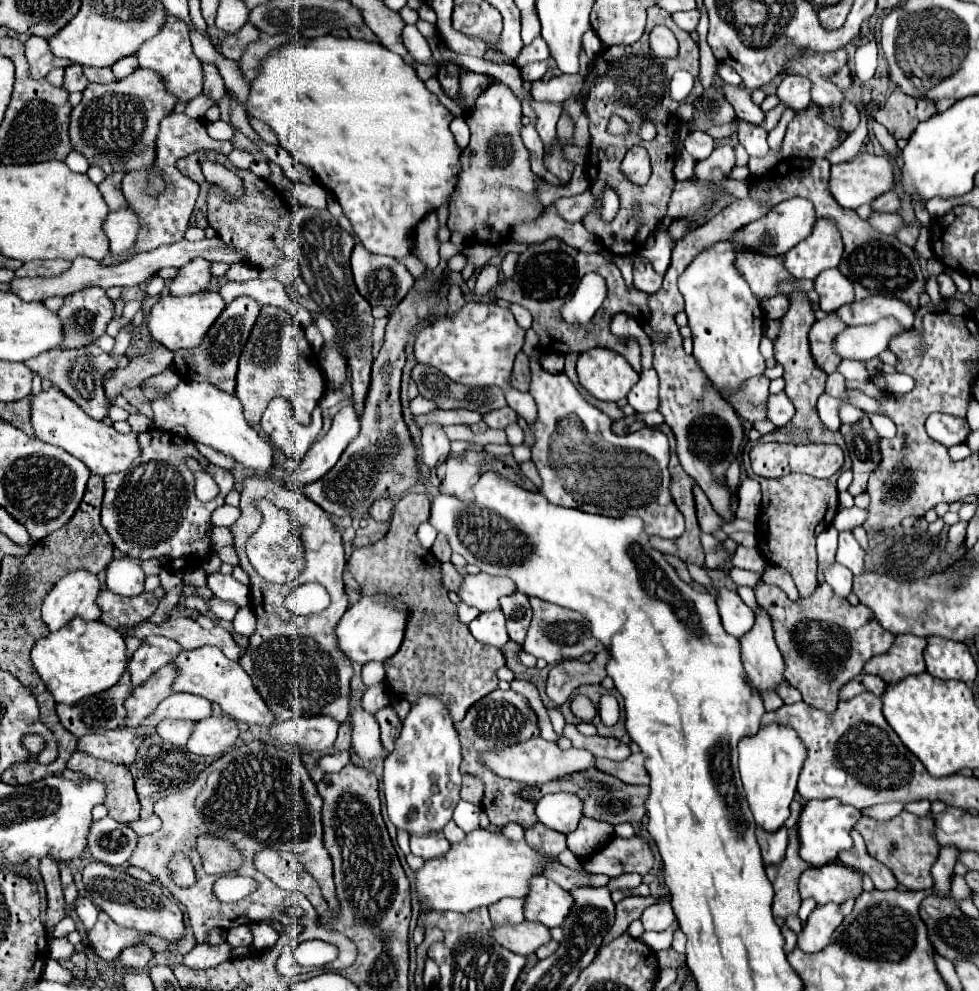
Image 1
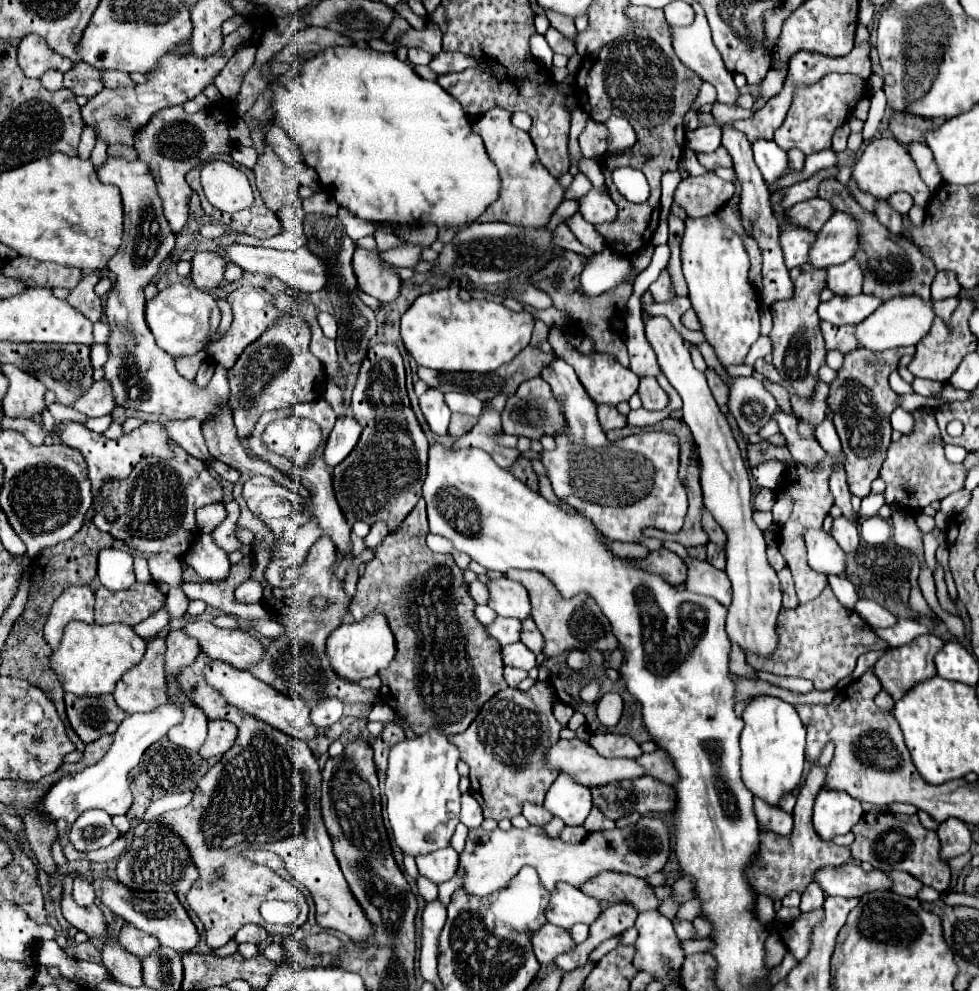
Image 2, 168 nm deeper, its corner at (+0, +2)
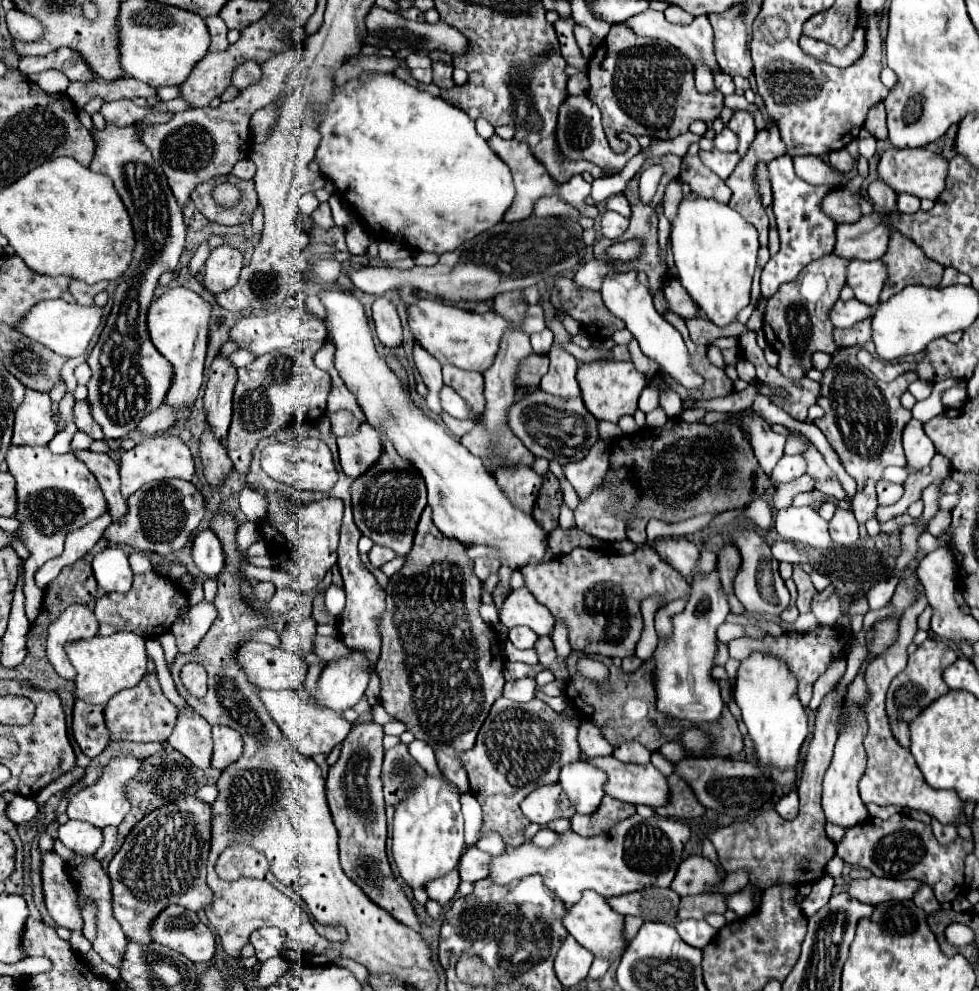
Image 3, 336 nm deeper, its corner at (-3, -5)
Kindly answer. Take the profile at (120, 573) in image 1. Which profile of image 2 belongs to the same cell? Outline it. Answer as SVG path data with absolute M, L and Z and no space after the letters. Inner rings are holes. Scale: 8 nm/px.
M104 548L98 554L98 578L108 590L124 590L136 582L132 554L118 548Z

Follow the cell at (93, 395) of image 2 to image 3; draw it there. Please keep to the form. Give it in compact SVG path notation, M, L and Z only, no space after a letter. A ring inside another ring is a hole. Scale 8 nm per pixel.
M77 401L73 407L73 413L75 413L75 423L79 431L85 431L93 439L103 439L103 431L99 429L99 425L95 425L91 417L91 405L87 405L87 401Z

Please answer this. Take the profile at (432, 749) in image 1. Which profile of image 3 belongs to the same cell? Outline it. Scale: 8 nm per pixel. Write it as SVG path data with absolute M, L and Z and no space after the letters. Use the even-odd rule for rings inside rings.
M427 775L395 807L393 817L393 857L401 877L409 887L425 887L427 881L449 873L463 851L463 815L459 793L441 775Z

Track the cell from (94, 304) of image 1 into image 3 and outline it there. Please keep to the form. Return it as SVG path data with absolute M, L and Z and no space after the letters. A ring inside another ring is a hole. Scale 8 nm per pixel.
M71 281L69 291L71 291L71 295L75 297L75 301L77 301L79 305L91 307L91 305L95 305L95 303L93 303L95 295L97 295L99 291L105 291L105 287L107 287L107 281L99 281L99 283L95 283L95 285L87 285L87 283L83 283L83 281Z

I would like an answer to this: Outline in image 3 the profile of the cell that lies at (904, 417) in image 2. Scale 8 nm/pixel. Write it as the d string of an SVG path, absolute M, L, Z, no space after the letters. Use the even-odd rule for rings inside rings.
M911 419L903 429L903 449L909 473L917 473L927 467L935 455L933 441L925 435L923 425L917 419Z

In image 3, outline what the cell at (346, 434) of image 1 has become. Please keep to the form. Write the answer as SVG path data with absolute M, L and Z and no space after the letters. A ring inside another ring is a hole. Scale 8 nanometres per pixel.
M367 421L361 423L357 433L337 437L337 447L339 447L341 469L345 475L353 479L365 473L367 467L371 467L383 453L381 439Z

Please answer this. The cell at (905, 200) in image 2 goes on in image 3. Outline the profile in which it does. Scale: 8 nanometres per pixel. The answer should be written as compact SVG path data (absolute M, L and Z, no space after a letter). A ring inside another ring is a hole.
M901 193L897 197L897 211L899 213L915 213L915 211L919 211L919 199L913 197L913 195Z

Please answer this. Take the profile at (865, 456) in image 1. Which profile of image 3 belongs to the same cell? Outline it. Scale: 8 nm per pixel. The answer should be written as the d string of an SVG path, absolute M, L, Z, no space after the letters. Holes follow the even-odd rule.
M837 349L831 367L821 379L821 397L817 405L823 407L825 415L815 419L815 425L823 431L835 453L839 455L845 471L857 481L857 495L851 501L853 513L859 523L865 523L875 515L877 495L875 483L887 465L905 465L901 447L901 431L911 419L911 411L901 405L901 395L917 379L915 373L903 373L891 383L879 381L869 369L857 361L857 349Z

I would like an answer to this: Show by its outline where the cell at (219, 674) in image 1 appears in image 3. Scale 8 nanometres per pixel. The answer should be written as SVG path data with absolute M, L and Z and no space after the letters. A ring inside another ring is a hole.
M257 689L257 693L259 693L259 699L263 701L267 713L279 725L281 733L293 743L293 747L299 753L303 753L307 757L313 757L317 753L331 753L331 749L337 743L341 743L347 737L347 733L351 731L351 723L341 719L331 709L319 709L319 705L315 705L307 693L295 693L291 689L285 689L285 691Z

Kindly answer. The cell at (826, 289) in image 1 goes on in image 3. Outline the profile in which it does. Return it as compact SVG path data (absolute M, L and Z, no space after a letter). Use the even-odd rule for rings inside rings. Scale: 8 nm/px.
M851 261L847 267L847 285L853 289L855 299L877 307L879 305L879 293L885 285L887 269L885 265L877 261Z

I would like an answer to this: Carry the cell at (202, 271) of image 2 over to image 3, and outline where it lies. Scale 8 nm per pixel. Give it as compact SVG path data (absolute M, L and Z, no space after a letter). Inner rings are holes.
M225 245L217 247L211 251L209 259L205 261L201 285L213 295L223 293L237 283L241 267L243 267L243 257L237 249Z

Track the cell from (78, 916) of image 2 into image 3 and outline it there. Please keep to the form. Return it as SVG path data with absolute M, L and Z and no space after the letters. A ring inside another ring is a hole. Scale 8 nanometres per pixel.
M43 853L43 893L49 915L59 927L83 931L83 917L77 907L77 895L69 881L67 865L57 853Z

